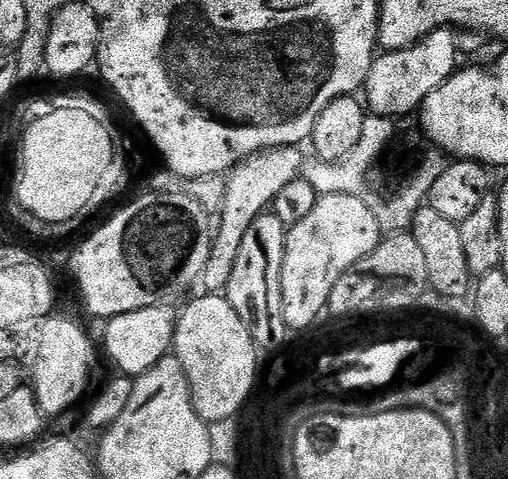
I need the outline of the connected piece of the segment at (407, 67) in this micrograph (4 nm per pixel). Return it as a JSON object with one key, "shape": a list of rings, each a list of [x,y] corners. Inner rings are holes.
{"shape":[[[449,28],[428,34],[420,42],[395,52],[383,51],[375,55],[374,65],[364,85],[364,104],[375,116],[397,118],[409,112],[417,113],[422,103],[448,78],[459,71],[458,36]]]}

